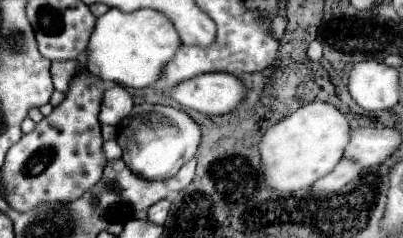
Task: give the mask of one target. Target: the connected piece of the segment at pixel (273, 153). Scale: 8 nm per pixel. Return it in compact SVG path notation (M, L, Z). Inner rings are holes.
M307 103L289 117L269 127L259 139L263 177L273 191L299 191L311 187L319 177L333 171L349 143L347 117L329 103Z

